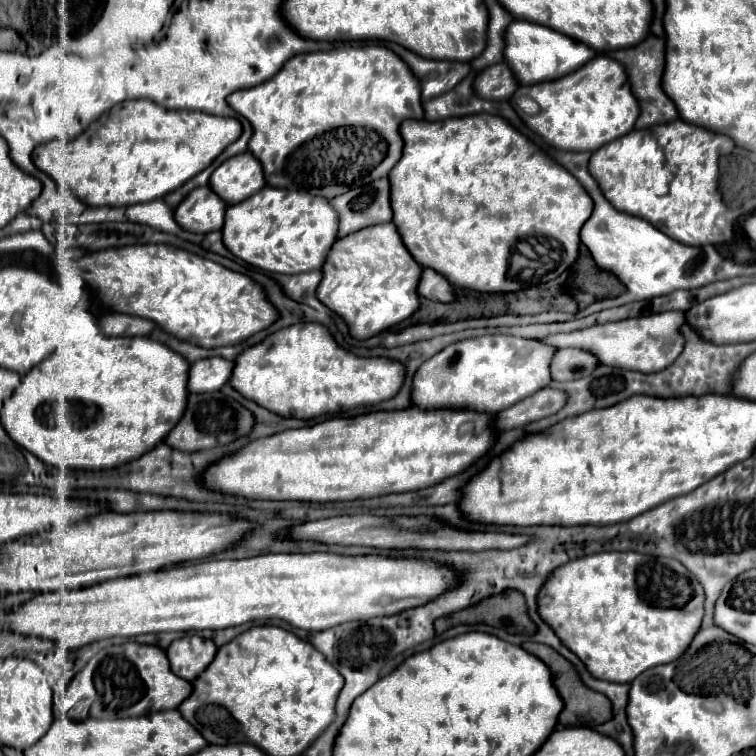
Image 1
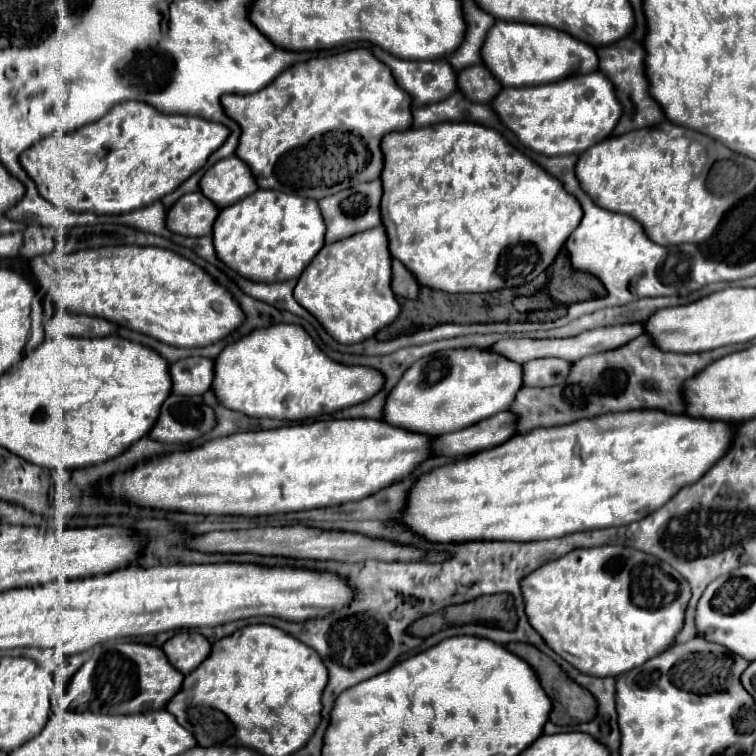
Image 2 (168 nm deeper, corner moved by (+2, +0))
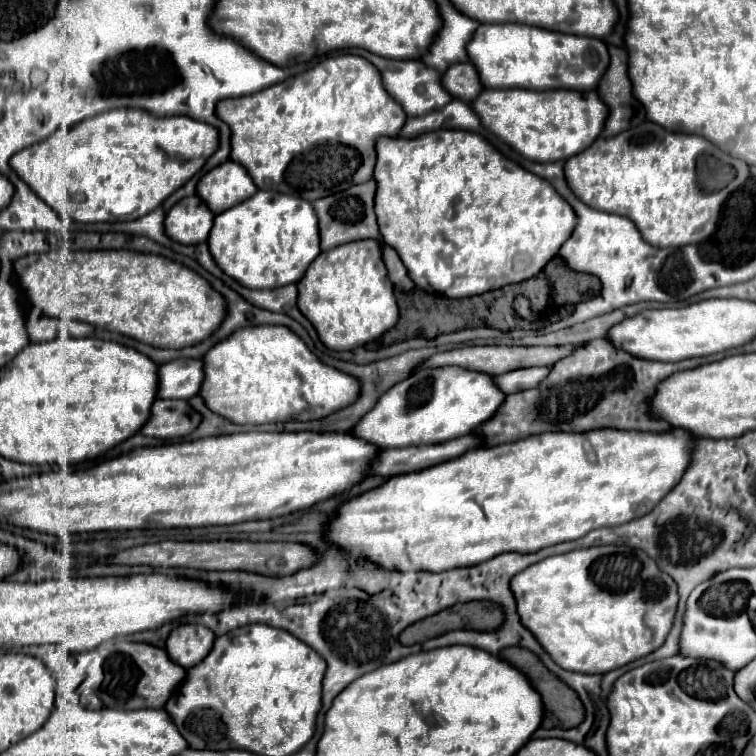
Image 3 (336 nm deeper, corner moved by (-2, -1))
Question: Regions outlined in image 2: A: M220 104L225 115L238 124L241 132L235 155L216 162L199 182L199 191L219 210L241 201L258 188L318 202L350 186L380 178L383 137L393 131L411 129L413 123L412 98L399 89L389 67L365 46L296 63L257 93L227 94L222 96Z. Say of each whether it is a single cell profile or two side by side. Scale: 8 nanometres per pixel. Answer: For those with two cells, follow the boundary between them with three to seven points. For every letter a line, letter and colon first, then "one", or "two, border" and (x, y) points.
A: two, border (235, 155), (245, 162), (259, 187)

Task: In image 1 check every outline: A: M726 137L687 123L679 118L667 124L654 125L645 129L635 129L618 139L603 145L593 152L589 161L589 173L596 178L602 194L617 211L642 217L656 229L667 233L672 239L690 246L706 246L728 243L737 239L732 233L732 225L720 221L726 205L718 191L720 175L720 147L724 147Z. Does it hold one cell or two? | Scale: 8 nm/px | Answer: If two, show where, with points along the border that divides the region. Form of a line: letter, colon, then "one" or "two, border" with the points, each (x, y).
A: one

